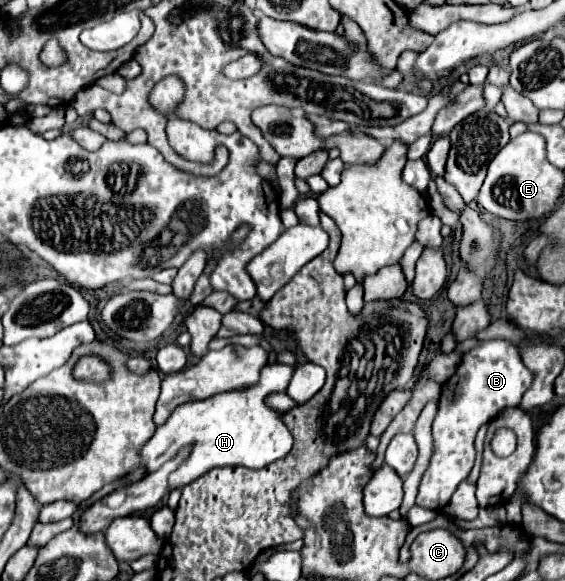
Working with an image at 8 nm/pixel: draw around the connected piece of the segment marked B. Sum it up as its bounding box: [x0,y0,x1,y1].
[416,340,530,510]

